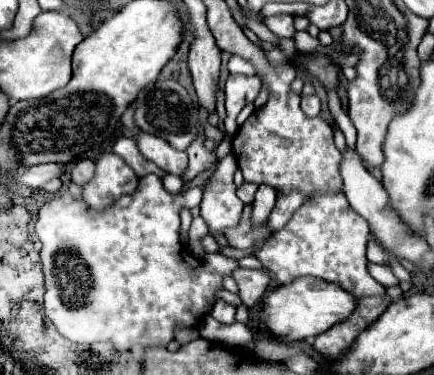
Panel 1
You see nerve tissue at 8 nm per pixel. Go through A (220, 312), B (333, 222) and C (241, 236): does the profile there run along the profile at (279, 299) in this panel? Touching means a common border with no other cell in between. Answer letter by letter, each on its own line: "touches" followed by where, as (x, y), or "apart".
A: apart
B: touches (326, 280)
C: apart

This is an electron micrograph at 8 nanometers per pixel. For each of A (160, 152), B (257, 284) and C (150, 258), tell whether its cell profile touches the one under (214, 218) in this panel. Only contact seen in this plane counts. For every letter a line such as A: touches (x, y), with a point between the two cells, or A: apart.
A: apart
B: apart
C: touches (201, 196)

